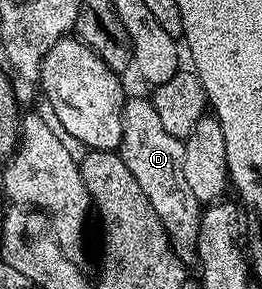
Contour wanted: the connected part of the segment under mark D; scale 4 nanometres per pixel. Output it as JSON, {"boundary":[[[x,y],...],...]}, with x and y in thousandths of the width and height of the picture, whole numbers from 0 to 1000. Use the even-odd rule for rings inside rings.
{"boundary":[[[489,332],[473,346],[462,495],[447,526],[466,543],[477,578],[492,578],[508,619],[523,619],[523,647],[553,661],[553,689],[584,702],[584,730],[599,730],[599,758],[615,758],[668,879],[698,900],[702,920],[740,920],[760,900],[767,699],[752,675],[737,675],[737,661],[721,661],[721,630],[706,619],[698,488],[645,467],[645,453],[615,439],[615,412],[557,332]]]}

